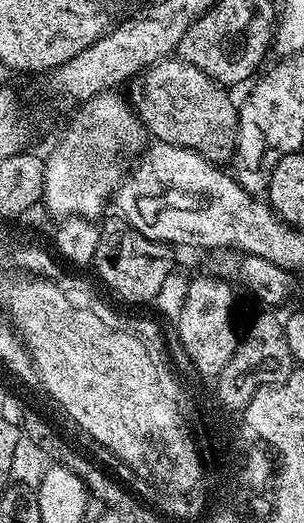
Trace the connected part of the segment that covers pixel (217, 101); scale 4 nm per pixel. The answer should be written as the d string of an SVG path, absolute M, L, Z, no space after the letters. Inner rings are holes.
M177 56L163 58L129 83L128 101L151 139L195 150L204 160L229 163L237 145L238 109L227 91Z

